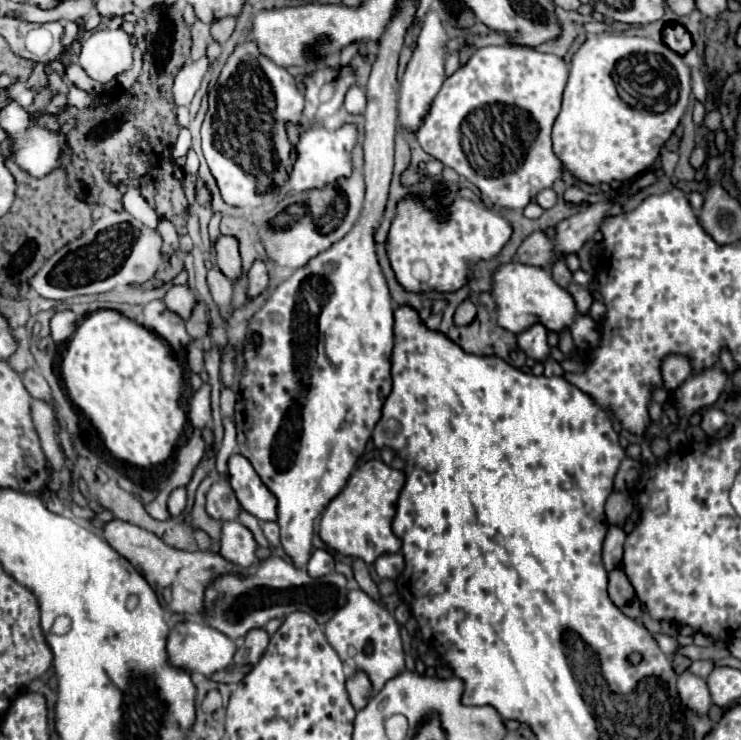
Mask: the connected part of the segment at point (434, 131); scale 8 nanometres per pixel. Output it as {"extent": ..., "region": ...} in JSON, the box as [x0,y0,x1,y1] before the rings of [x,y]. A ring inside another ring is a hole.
{"extent":[416,46,570,210],"region":[[[484,46],[478,48],[470,60],[466,64],[462,64],[452,76],[448,76],[438,92],[438,96],[434,98],[434,104],[430,106],[430,112],[426,114],[426,120],[422,120],[422,128],[418,128],[416,132],[416,140],[420,142],[422,150],[430,156],[434,156],[436,160],[440,160],[444,166],[454,168],[460,176],[464,176],[466,180],[470,180],[472,184],[478,186],[478,190],[482,192],[484,200],[492,202],[494,206],[502,206],[502,208],[510,208],[510,210],[522,210],[526,204],[530,204],[542,190],[552,188],[552,184],[562,176],[564,164],[560,162],[560,158],[554,154],[552,150],[552,140],[550,140],[550,132],[552,132],[552,124],[560,112],[560,102],[562,102],[562,92],[568,80],[568,72],[570,72],[570,64],[556,56],[556,54],[544,54],[538,50],[530,50],[530,48],[518,48],[518,46]]]}

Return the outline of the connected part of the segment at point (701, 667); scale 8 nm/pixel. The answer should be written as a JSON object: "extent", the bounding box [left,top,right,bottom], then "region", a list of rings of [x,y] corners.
{"extent":[690,660,716,678],"region":[[[696,660],[696,662],[692,662],[690,670],[692,670],[696,676],[706,678],[706,676],[714,670],[714,666],[716,666],[716,662],[714,662],[714,660]]]}

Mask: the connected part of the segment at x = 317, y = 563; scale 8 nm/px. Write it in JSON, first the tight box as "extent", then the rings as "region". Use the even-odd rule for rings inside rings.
{"extent":[306,550,334,578],"region":[[[314,550],[308,564],[306,564],[306,572],[312,576],[312,578],[318,578],[318,576],[324,576],[324,574],[330,574],[334,570],[334,558],[328,550]]]}

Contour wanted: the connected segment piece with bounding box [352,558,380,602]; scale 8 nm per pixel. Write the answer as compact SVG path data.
M356 558L356 560L352 562L352 570L354 570L354 578L356 578L360 590L364 590L370 598L374 598L374 600L380 602L380 592L378 592L376 584L374 584L372 578L370 578L370 572L368 572L366 562L360 560L360 558Z

